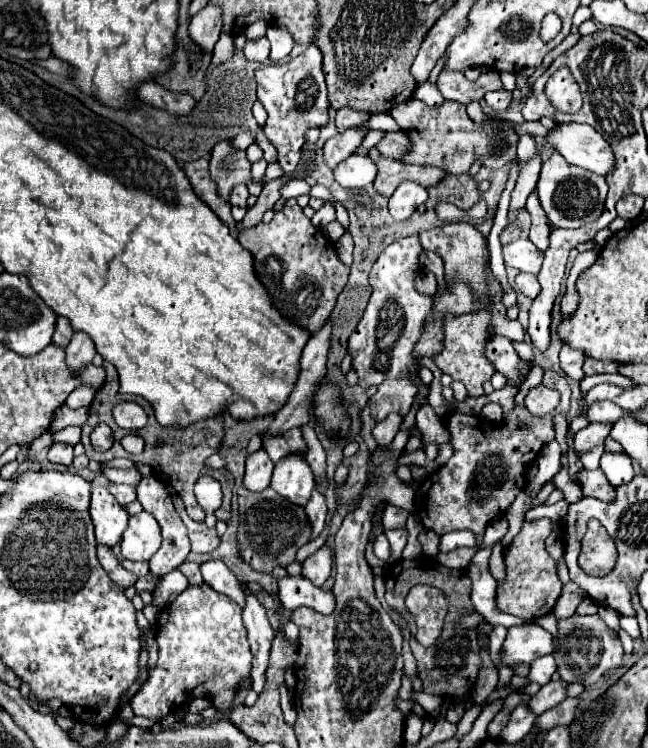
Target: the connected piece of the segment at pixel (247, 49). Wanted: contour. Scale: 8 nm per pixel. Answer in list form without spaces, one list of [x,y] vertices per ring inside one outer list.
[[[265,36],[259,40],[247,40],[243,46],[243,52],[245,52],[247,60],[263,64],[269,58],[269,40]]]

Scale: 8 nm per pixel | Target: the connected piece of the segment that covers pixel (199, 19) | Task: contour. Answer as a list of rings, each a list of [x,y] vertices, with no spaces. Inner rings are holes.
[[[207,4],[205,8],[201,8],[201,12],[197,12],[191,18],[189,34],[195,40],[195,44],[199,44],[205,52],[213,50],[213,46],[219,40],[221,26],[223,26],[221,16],[223,16],[223,12],[219,12],[219,8],[215,8],[215,4]]]

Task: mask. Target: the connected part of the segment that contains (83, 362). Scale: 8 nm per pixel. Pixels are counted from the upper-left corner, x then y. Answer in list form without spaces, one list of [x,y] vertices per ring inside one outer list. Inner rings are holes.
[[[75,332],[69,346],[65,348],[65,362],[67,362],[67,368],[73,372],[73,374],[79,374],[81,368],[85,368],[87,364],[91,364],[95,356],[95,344],[93,340],[83,334],[83,332]]]

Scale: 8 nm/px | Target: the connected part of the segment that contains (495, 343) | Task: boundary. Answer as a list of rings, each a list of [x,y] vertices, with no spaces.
[[[493,336],[485,344],[485,356],[491,360],[495,370],[503,372],[509,382],[521,384],[527,378],[527,372],[531,370],[531,364],[521,360],[517,352],[511,346],[511,340],[503,336]]]

